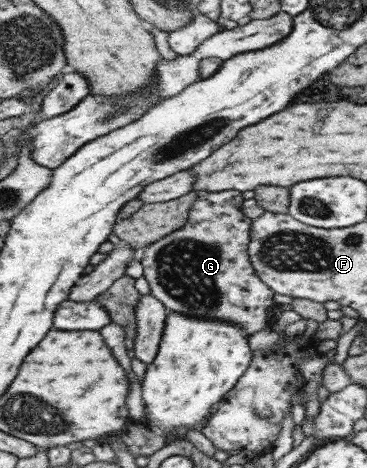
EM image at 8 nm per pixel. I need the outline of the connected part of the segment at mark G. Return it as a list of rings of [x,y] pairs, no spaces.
[[[238,190],[201,192],[188,213],[186,225],[147,246],[141,262],[145,267],[145,278],[152,288],[151,294],[170,311],[236,324],[248,337],[275,323],[274,318],[266,315],[266,308],[275,305],[272,302],[275,293],[253,274],[248,254],[251,219],[241,212],[242,202]]]

